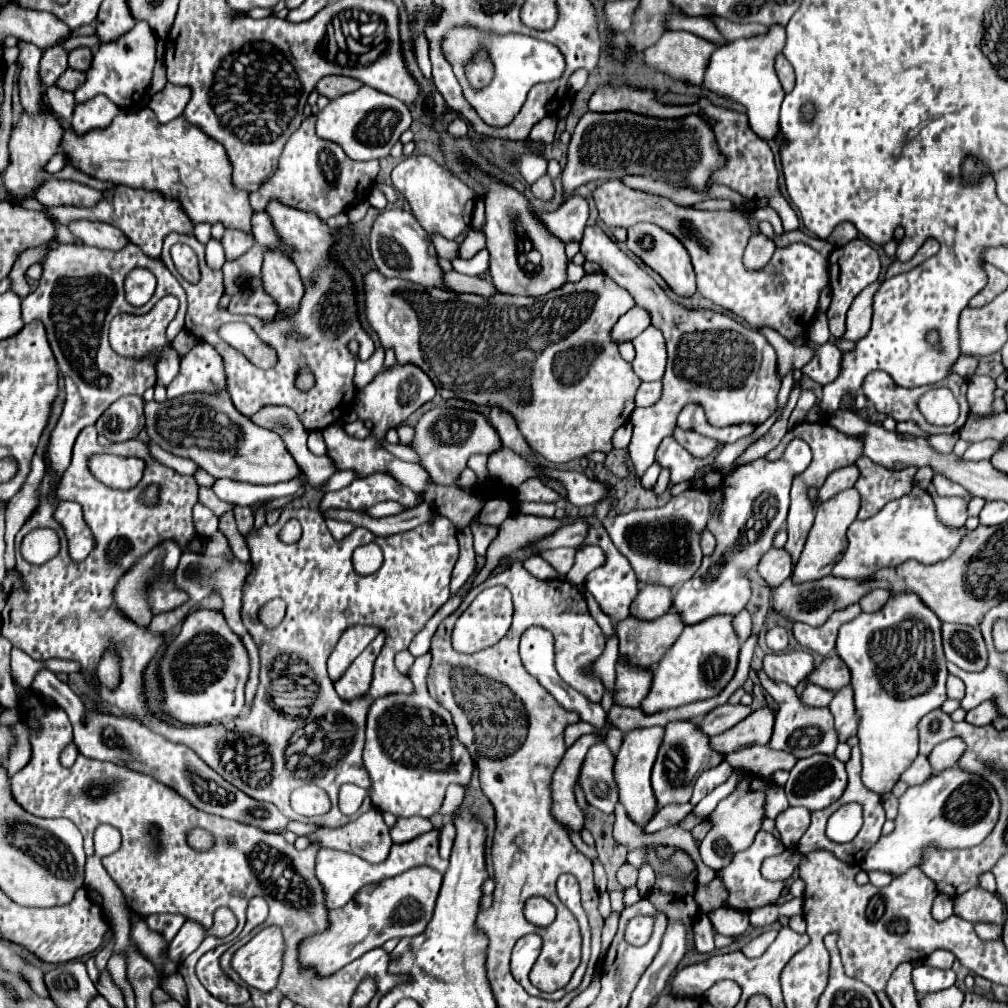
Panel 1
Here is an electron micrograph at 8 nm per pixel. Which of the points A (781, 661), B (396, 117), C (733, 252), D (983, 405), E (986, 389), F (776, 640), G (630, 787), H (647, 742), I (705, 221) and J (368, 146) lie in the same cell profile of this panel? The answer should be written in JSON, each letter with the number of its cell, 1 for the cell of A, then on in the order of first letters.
{"A":1,"B":2,"C":3,"D":4,"E":4,"F":5,"G":6,"H":6,"I":3,"J":2}

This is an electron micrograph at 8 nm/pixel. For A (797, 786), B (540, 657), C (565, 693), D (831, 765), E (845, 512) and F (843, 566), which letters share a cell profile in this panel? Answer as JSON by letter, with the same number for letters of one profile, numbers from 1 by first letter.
{"A":1,"B":2,"C":2,"D":1,"E":3,"F":4}

